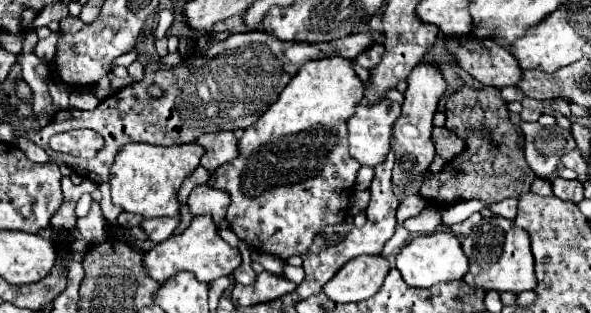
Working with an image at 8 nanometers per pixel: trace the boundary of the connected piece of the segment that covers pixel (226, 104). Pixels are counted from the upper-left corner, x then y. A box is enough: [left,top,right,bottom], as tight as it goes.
[25,30,384,183]

